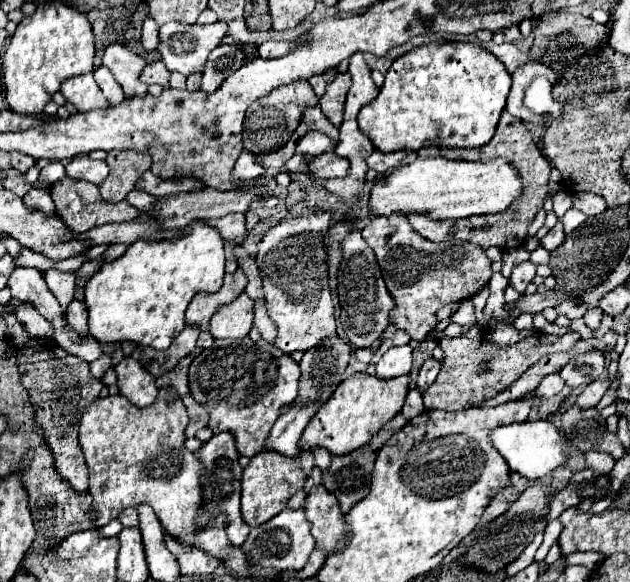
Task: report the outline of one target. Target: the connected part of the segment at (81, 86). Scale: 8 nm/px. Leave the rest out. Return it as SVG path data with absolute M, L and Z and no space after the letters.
M80 74L62 82L60 92L64 98L76 106L78 112L90 112L98 108L108 108L108 100L102 90L96 86L92 74Z

